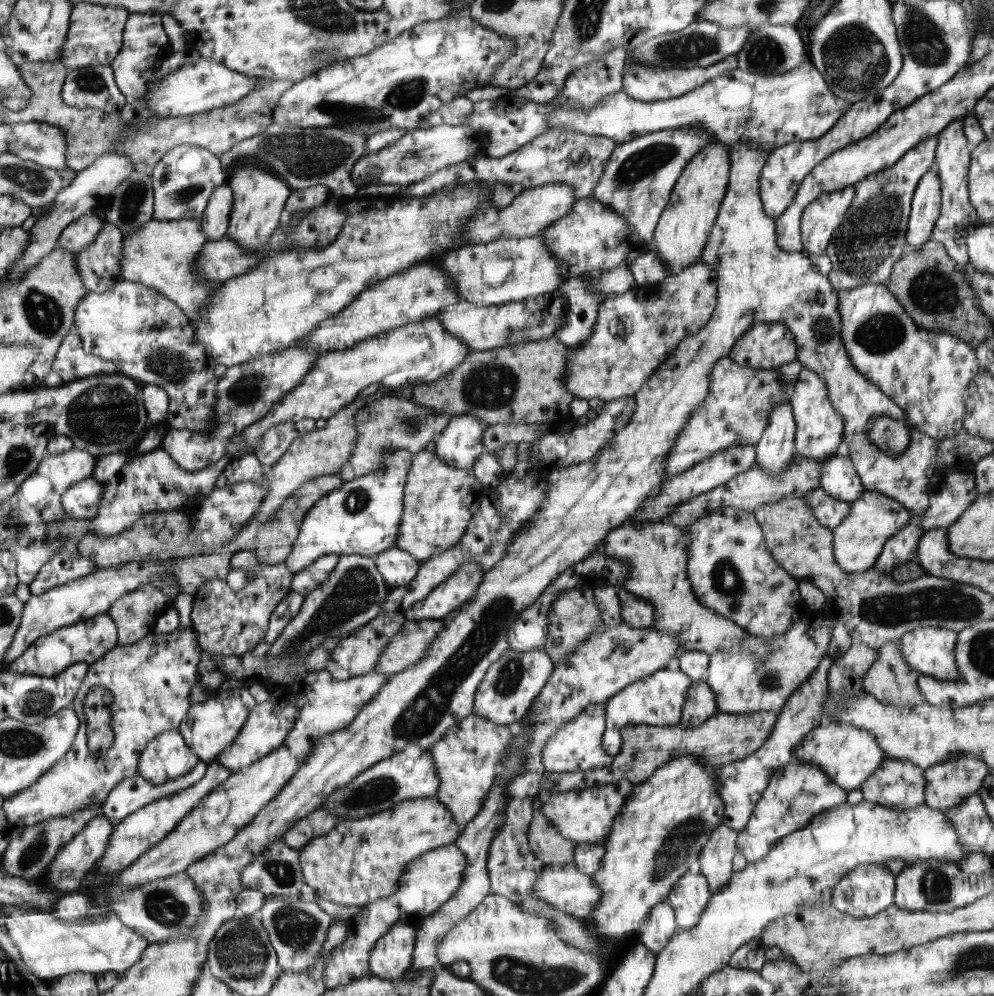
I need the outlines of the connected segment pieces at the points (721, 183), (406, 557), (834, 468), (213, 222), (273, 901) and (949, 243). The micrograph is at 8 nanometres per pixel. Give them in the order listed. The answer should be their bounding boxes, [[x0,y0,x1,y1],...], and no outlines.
[[655,139,730,275],[374,546,422,588],[820,456,865,503],[201,184,234,241],[258,896,333,973],[932,118,978,267]]

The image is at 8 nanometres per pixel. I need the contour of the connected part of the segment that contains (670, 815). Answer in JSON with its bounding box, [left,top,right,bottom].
[586,754,726,942]

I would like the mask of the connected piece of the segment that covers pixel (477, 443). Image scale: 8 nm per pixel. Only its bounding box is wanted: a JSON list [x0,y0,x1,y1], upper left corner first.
[435,415,486,472]

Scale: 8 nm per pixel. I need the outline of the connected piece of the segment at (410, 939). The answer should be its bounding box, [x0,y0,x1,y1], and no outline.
[371,924,416,980]

